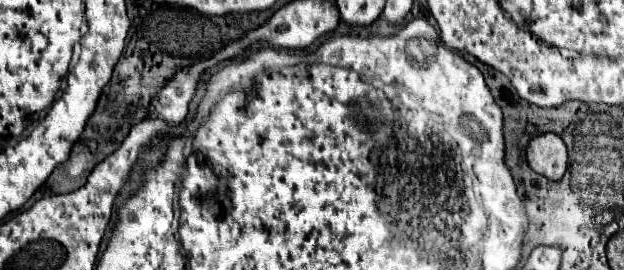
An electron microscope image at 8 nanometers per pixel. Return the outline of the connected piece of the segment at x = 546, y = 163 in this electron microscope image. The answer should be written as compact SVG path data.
M542 134L532 138L526 156L530 168L550 180L560 180L568 168L566 144L556 134Z

